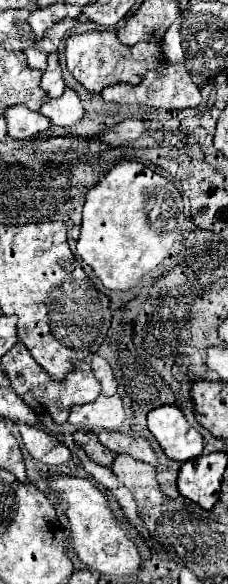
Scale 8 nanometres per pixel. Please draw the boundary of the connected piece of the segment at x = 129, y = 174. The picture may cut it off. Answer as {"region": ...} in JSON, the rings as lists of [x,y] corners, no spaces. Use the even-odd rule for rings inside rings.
{"region":[[[120,161],[86,193],[78,253],[84,263],[94,269],[94,275],[102,281],[104,287],[114,291],[128,291],[138,283],[138,279],[142,279],[144,273],[156,271],[160,263],[172,261],[172,257],[176,257],[178,235],[184,233],[184,217],[192,217],[192,203],[182,199],[182,185],[168,181],[166,165],[152,169],[140,161]]]}

